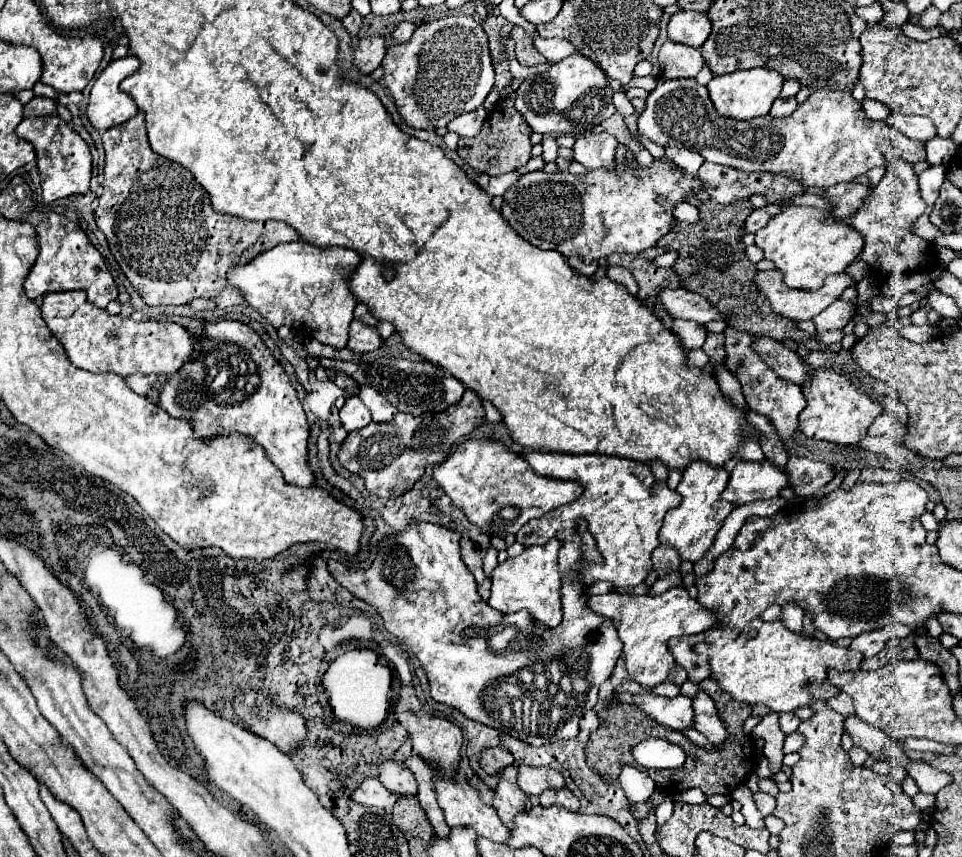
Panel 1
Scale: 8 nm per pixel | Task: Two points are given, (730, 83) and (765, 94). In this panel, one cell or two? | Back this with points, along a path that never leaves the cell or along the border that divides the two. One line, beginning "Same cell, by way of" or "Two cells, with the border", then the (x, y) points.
Same cell, by way of (748, 92)

